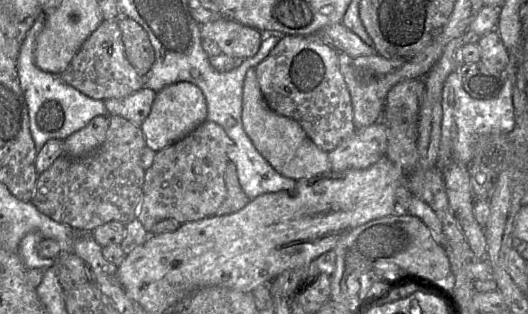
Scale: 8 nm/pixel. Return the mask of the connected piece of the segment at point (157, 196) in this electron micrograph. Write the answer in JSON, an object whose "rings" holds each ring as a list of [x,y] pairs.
{"rings":[[[206,120],[185,137],[156,152],[153,163],[145,173],[143,197],[137,212],[137,219],[149,235],[153,225],[163,219],[175,219],[182,224],[215,215],[226,198],[224,174],[229,161],[228,146],[229,138],[224,129]]]}

